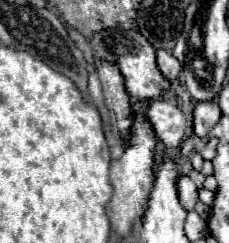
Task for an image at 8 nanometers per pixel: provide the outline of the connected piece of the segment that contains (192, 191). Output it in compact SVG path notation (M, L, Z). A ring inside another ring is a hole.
M180 176L180 178L178 178L177 186L180 204L182 204L186 210L192 210L194 204L196 204L196 200L198 200L198 188L196 184L190 180L188 176Z

